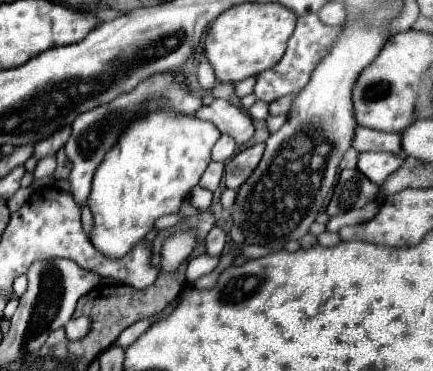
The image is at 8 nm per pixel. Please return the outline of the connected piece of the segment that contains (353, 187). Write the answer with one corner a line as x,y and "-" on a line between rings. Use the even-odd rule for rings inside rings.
343,170
335,186
333,198
327,206
327,214
337,216
347,210
363,208
369,200
375,200
377,192
379,192
379,186
375,186
359,170

